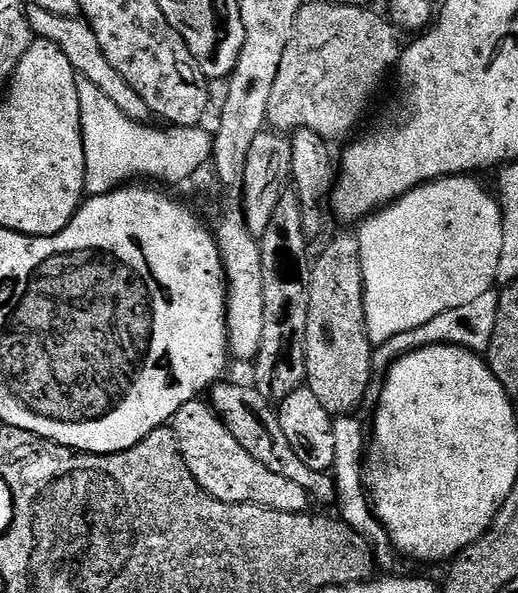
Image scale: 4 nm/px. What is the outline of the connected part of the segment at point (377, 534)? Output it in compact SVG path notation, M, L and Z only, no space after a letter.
M340 415L332 422L334 427L334 463L331 467L331 475L336 484L336 503L335 508L340 509L338 512L339 520L344 521L358 535L362 535L362 539L372 550L373 562L378 563L384 568L384 571L392 571L398 562L398 554L392 548L392 541L388 538L388 532L384 530L384 524L376 517L375 511L372 509L372 501L368 498L368 488L364 486L364 468L362 466L366 456L366 425L359 421L356 415Z

